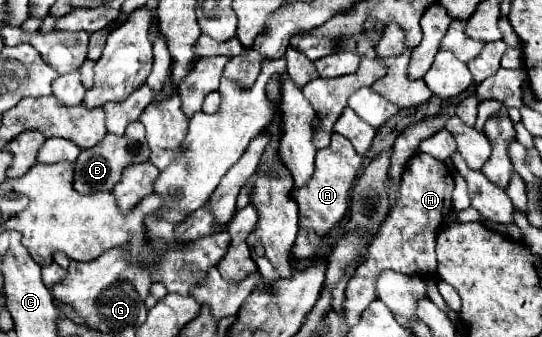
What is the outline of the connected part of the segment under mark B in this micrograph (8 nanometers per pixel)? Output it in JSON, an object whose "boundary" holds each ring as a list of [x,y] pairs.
{"boundary":[[[135,121],[127,127],[125,135],[117,137],[117,135],[105,135],[105,139],[101,143],[97,143],[95,147],[81,151],[79,159],[75,161],[75,189],[79,193],[97,193],[97,191],[111,191],[115,187],[115,183],[121,179],[121,173],[135,163],[147,163],[149,161],[149,147],[147,147],[147,139],[145,139],[145,127],[141,121]]]}

